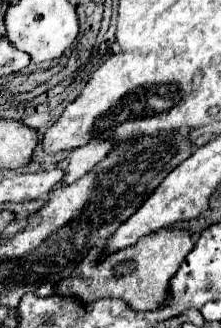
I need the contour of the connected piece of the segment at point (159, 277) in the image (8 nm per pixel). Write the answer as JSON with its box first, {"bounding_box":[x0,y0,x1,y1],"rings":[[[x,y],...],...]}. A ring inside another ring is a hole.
{"bounding_box":[55,229,193,311],"rings":[[[159,229],[141,237],[135,245],[115,251],[103,259],[99,259],[101,247],[95,247],[93,251],[89,251],[87,259],[77,263],[73,273],[57,285],[55,295],[77,295],[83,303],[93,303],[101,297],[117,297],[133,309],[155,311],[157,307],[167,303],[169,283],[185,261],[185,257],[189,255],[189,251],[193,249],[191,235],[193,233],[185,229]]]}

